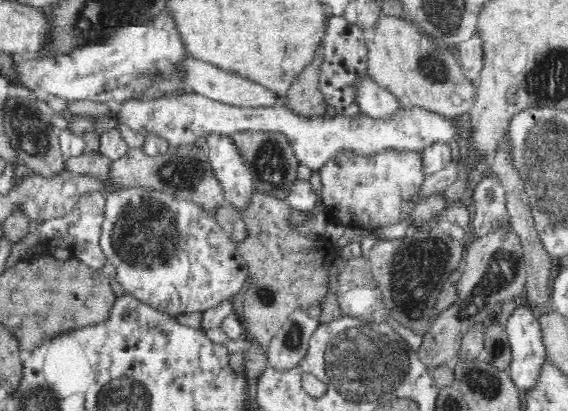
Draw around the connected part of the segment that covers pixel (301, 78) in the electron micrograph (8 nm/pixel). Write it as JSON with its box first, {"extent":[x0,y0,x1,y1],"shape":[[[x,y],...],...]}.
{"extent":[284,53,326,117],"shape":[[[322,53],[314,57],[314,61],[298,75],[286,93],[284,105],[296,115],[304,117],[326,116],[326,102],[319,92],[319,65],[323,60]]]}

